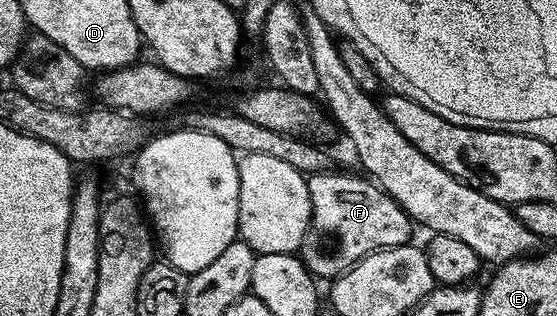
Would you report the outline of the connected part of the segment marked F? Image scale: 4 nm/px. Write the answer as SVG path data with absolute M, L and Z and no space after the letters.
M334 172L311 173L306 177L310 196L310 230L302 242L300 256L303 265L318 279L340 277L360 259L364 259L369 253L375 253L378 249L409 245L413 238L410 236L413 235L414 229L416 230L415 222L411 221L410 216L373 181L362 175L353 177L350 173Z

